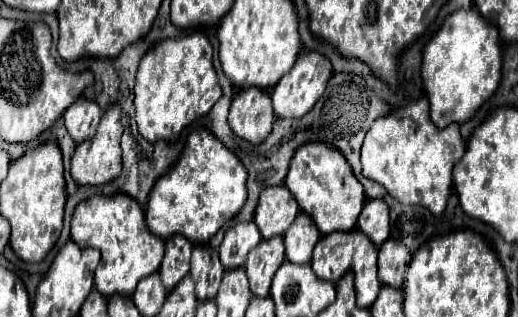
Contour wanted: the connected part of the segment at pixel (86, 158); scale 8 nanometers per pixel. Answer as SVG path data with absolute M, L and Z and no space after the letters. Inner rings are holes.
M112 105L104 111L102 121L98 125L98 133L80 143L72 155L72 179L78 185L102 185L114 181L122 173L122 151L120 151L120 137L122 137L122 123L120 123L120 107Z

